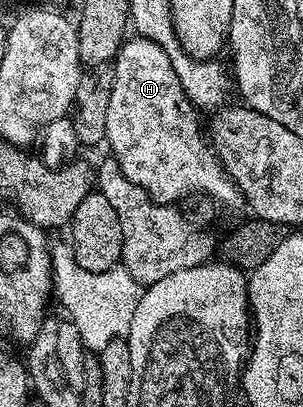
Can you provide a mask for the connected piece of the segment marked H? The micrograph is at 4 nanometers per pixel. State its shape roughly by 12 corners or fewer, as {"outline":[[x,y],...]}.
{"outline":[[154,41],[110,70],[111,158],[158,203],[241,206]]}

